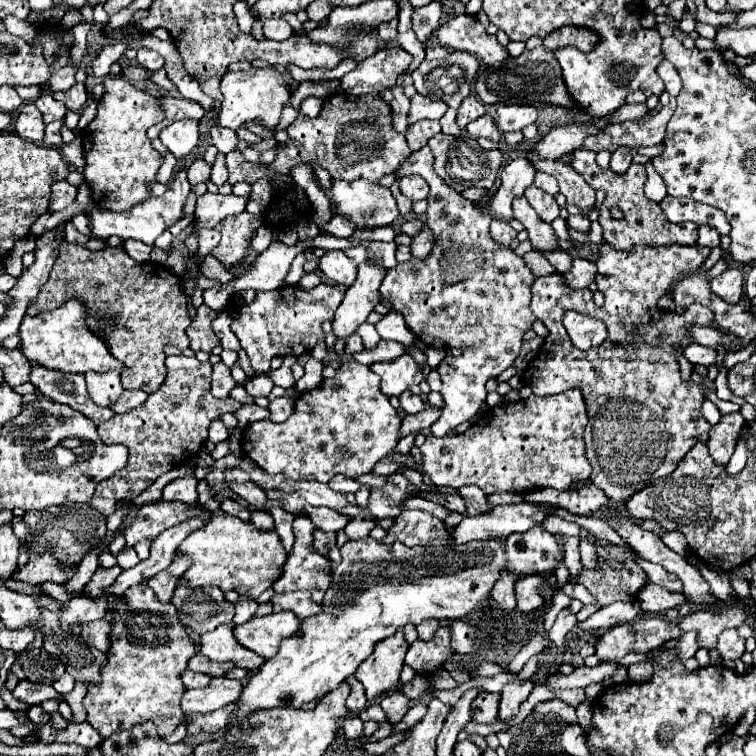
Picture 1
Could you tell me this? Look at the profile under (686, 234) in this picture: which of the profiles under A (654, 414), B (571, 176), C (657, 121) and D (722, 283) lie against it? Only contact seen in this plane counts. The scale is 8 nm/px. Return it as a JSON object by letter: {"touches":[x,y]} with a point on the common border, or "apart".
{"A":{"touches":[648,245]},"B":{"touches":[583,178]},"C":{"touches":[588,149]},"D":"apart"}

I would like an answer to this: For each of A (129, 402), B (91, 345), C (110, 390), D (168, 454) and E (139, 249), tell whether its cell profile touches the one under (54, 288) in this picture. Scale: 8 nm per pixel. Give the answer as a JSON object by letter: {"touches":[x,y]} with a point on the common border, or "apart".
{"A":{"touches":[139,389]},"B":{"touches":[88,326]},"C":{"touches":[121,381]},"D":{"touches":[164,376]},"E":{"touches":[132,258]}}

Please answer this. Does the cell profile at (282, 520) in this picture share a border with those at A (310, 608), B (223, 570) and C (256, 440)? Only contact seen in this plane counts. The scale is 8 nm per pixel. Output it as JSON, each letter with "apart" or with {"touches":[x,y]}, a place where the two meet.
{"A":"apart","B":{"touches":[280,541]},"C":"apart"}

